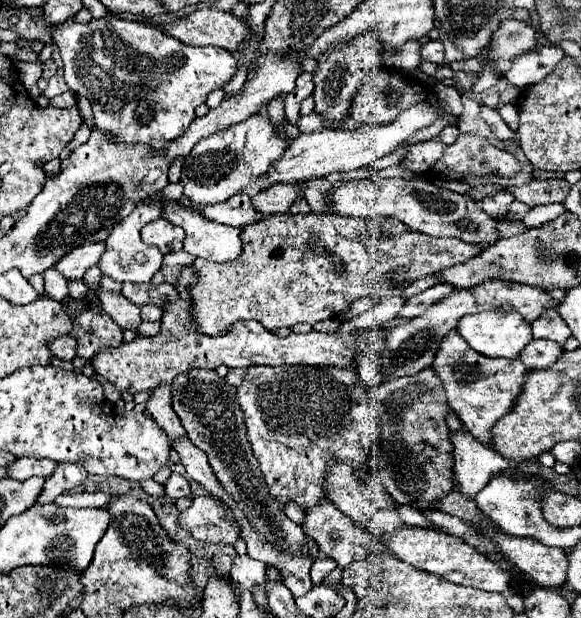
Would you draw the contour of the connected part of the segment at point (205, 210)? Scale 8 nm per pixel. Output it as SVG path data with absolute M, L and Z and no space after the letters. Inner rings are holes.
M240 192L230 196L226 202L214 204L214 206L206 206L206 204L194 204L190 198L182 196L180 198L182 206L190 206L192 210L196 210L198 214L202 214L204 218L212 220L212 222L220 222L220 224L228 224L234 228L242 228L248 224L256 224L260 220L264 220L264 216L252 206L252 200L248 194Z

